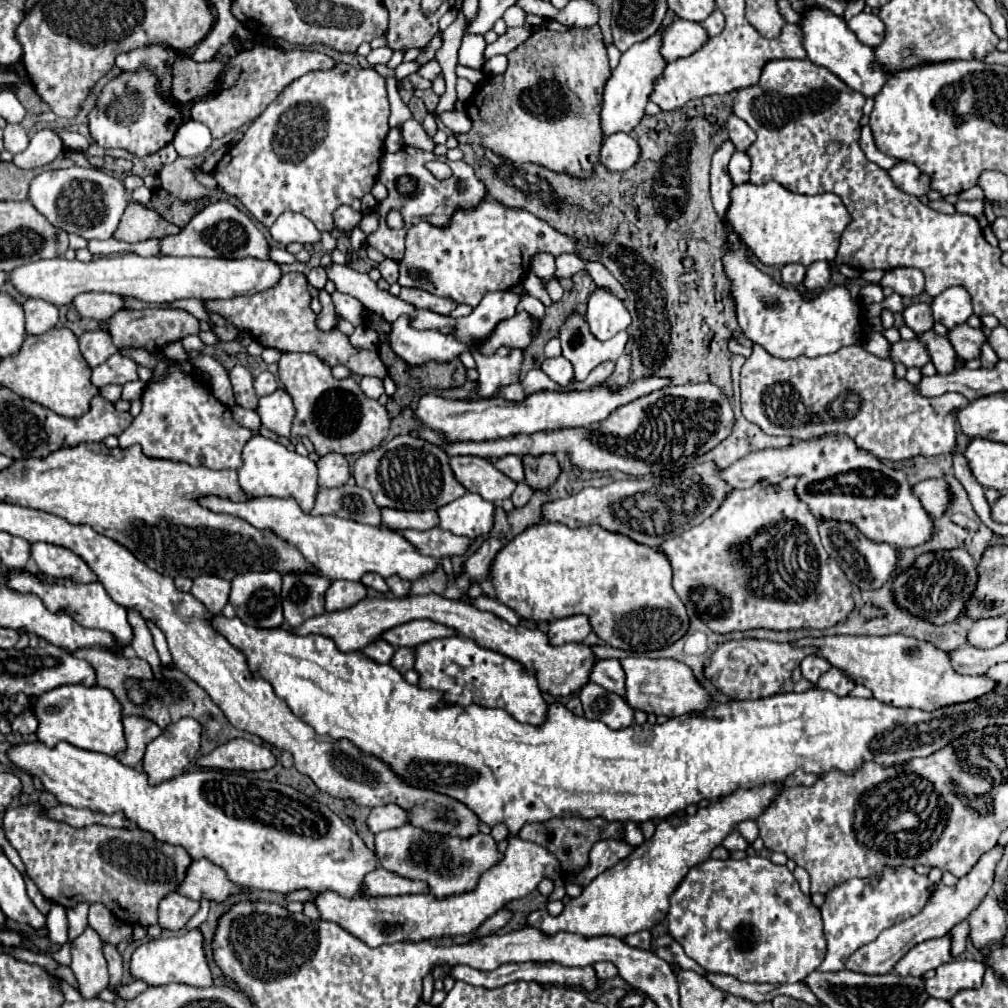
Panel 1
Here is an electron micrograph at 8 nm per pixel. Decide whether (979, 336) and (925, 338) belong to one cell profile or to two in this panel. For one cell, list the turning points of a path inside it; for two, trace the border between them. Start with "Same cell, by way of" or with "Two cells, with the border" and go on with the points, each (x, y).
Two cells, with the border (947, 337), (947, 339), (951, 342), (952, 348), (955, 350), (955, 353), (957, 353), (958, 359)

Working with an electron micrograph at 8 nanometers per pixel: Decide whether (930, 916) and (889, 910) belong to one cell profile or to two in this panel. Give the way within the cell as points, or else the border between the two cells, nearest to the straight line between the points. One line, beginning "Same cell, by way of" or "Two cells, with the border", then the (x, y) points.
Two cells, with the border (854, 952), (860, 946), (874, 941), (885, 929), (889, 929), (889, 927), (897, 925), (901, 921), (906, 921), (918, 915), (929, 902), (937, 885)

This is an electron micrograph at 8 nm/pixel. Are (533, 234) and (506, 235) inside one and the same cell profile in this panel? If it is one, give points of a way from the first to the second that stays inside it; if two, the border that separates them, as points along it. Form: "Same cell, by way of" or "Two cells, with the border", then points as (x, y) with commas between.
Same cell, by way of (517, 239)

